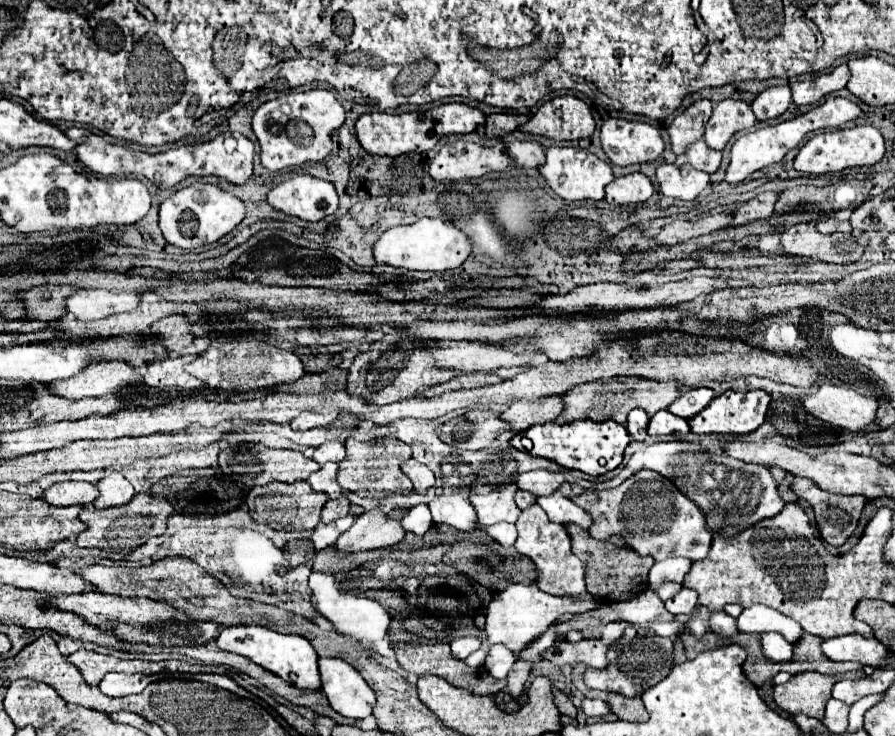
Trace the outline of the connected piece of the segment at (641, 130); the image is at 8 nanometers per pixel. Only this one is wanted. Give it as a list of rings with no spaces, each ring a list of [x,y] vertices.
[[[608,118],[602,124],[600,142],[610,162],[618,166],[652,162],[664,152],[658,128],[648,122],[628,122],[624,118]]]

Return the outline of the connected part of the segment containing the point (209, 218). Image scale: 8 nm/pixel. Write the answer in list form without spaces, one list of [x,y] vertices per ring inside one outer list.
[[[194,182],[186,188],[174,190],[160,204],[160,230],[170,244],[174,244],[182,250],[200,248],[204,244],[216,242],[224,234],[232,232],[244,218],[242,208],[244,208],[244,202],[240,198],[236,198],[232,192],[226,192],[216,184]]]

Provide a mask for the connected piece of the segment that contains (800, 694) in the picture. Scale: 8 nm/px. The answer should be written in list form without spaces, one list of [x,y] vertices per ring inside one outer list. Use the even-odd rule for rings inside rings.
[[[864,670],[844,672],[844,674],[818,674],[818,672],[802,672],[796,674],[786,684],[774,686],[774,702],[786,710],[790,716],[804,714],[816,720],[822,720],[824,706],[830,700],[832,686],[844,678],[862,678]]]

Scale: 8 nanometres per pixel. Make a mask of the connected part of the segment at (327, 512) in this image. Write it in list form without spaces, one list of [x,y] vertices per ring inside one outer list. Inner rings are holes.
[[[342,492],[340,498],[336,500],[328,500],[322,508],[322,522],[334,522],[336,518],[342,518],[346,516],[350,510],[350,502],[346,498],[346,492]]]

